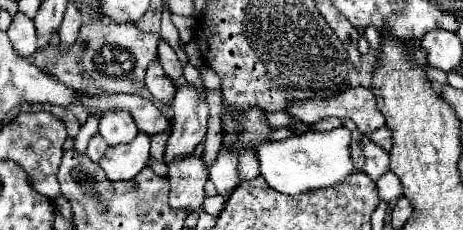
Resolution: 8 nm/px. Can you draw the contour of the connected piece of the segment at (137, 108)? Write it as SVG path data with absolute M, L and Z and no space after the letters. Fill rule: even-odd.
M135 94L91 96L85 100L85 106L87 106L89 114L93 114L93 112L105 114L109 110L129 110L137 122L137 128L151 136L165 132L171 124L171 120L149 98L135 96Z

